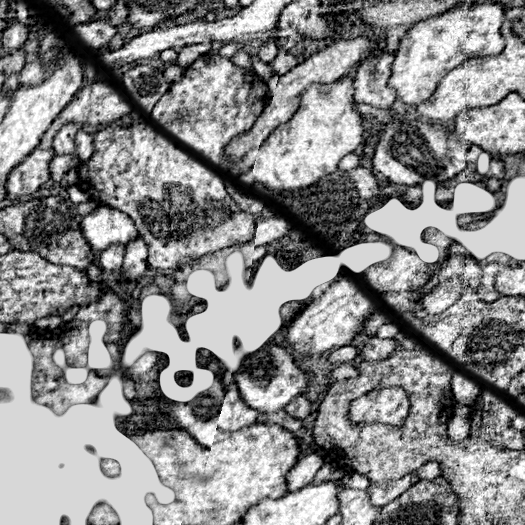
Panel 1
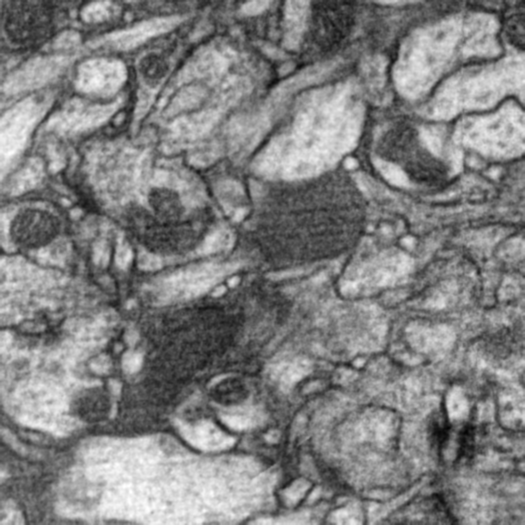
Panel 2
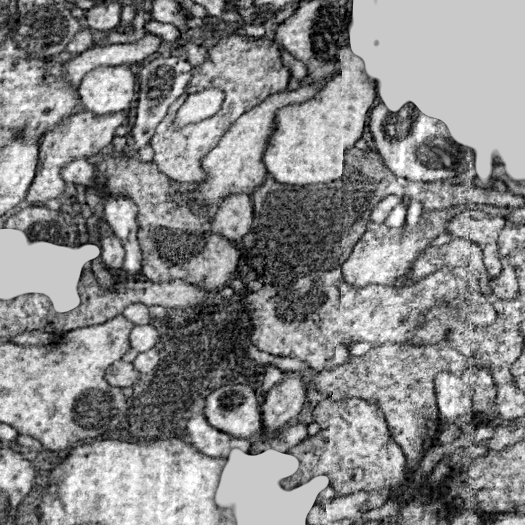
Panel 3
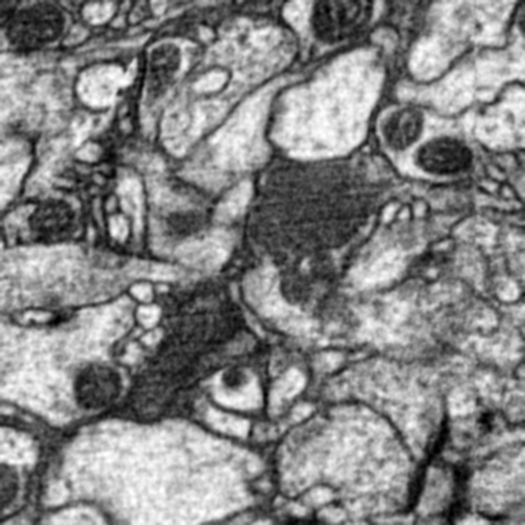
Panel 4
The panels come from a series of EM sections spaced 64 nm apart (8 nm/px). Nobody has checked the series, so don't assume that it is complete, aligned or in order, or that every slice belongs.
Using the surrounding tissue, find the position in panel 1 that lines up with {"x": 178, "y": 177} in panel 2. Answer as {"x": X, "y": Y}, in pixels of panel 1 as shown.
{"x": 192, "y": 171}

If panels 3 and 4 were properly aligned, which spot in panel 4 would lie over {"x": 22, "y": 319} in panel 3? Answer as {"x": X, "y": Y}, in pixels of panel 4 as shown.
{"x": 27, "y": 297}

